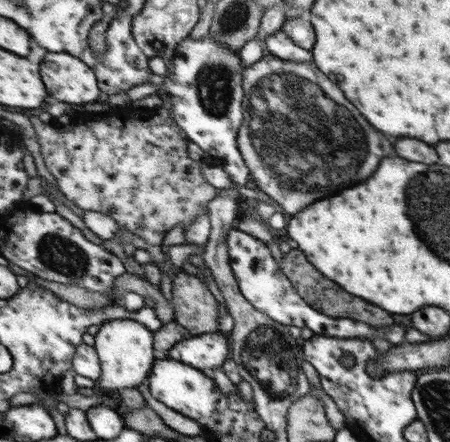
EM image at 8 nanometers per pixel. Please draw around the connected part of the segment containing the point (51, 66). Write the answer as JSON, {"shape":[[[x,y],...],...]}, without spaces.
{"shape":[[[50,52],[42,60],[40,68],[44,70],[44,82],[48,86],[48,92],[54,98],[62,100],[62,102],[84,105],[87,102],[96,102],[98,96],[102,94],[96,72],[88,64],[82,62],[80,58],[76,58],[72,54]]]}

